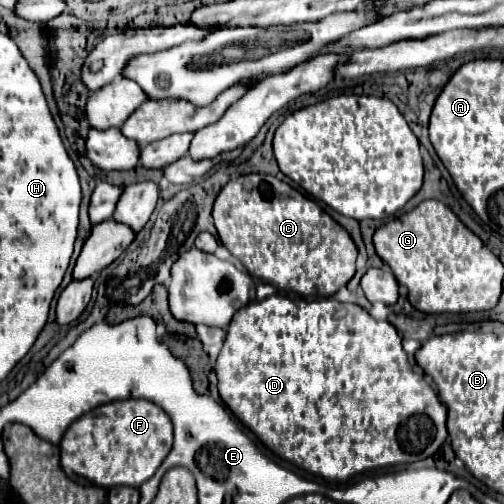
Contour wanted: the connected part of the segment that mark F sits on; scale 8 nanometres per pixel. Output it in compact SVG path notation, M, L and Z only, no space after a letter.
M125 399L99 405L79 417L61 441L61 467L73 481L105 489L117 485L139 487L151 479L173 447L173 423L169 415L147 399Z

